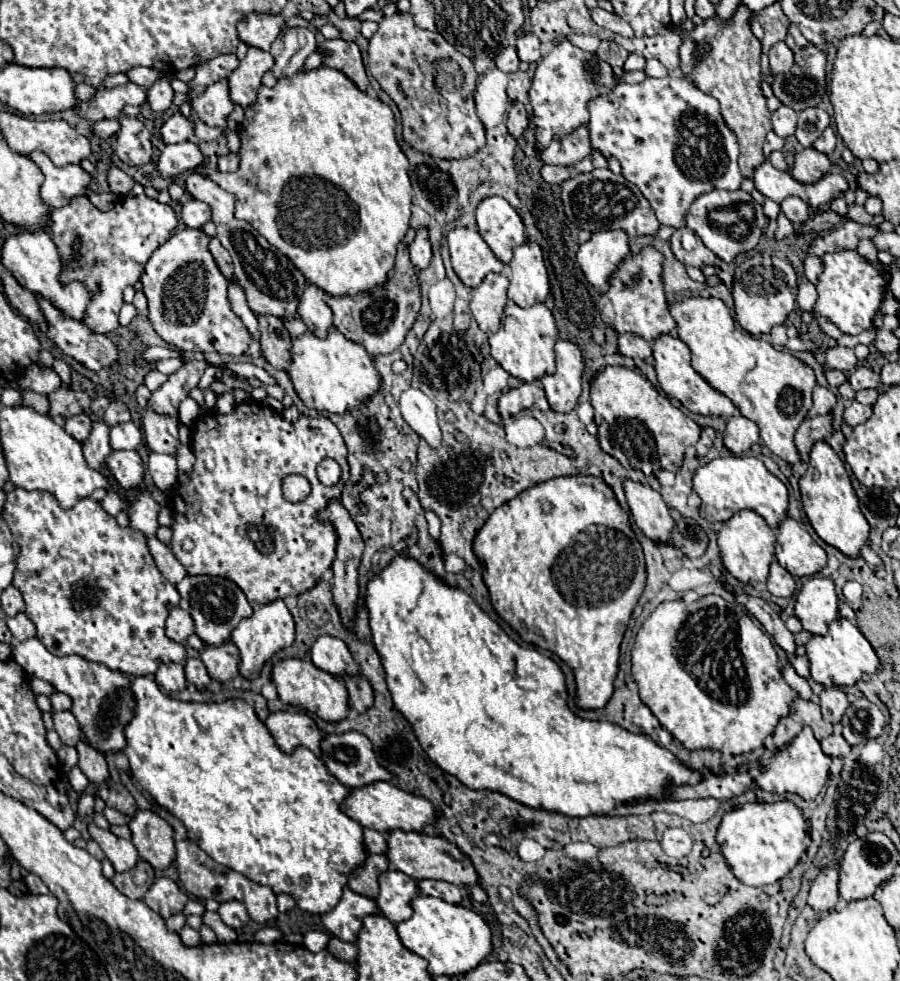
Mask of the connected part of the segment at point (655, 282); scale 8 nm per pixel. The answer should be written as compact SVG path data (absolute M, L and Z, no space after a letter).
M646 246L640 254L628 256L618 272L610 280L610 290L600 296L598 312L604 324L612 326L618 334L630 332L646 342L656 340L662 334L670 334L676 328L676 322L668 310L668 300L664 296L662 284L662 254L652 246Z

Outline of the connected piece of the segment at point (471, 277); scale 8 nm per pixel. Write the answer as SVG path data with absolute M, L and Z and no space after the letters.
M454 228L448 232L446 240L452 256L452 268L464 286L476 288L486 274L504 270L504 264L492 254L476 230Z

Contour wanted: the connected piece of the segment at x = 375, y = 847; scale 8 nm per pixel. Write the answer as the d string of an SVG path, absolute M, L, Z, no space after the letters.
M364 828L364 844L366 844L370 854L386 854L386 850L388 850L388 834Z

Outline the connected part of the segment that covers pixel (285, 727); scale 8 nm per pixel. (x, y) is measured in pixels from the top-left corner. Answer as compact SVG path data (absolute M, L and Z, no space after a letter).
M274 712L264 720L268 732L276 740L278 748L286 754L292 754L298 746L308 748L320 756L322 732L316 722L304 712Z

